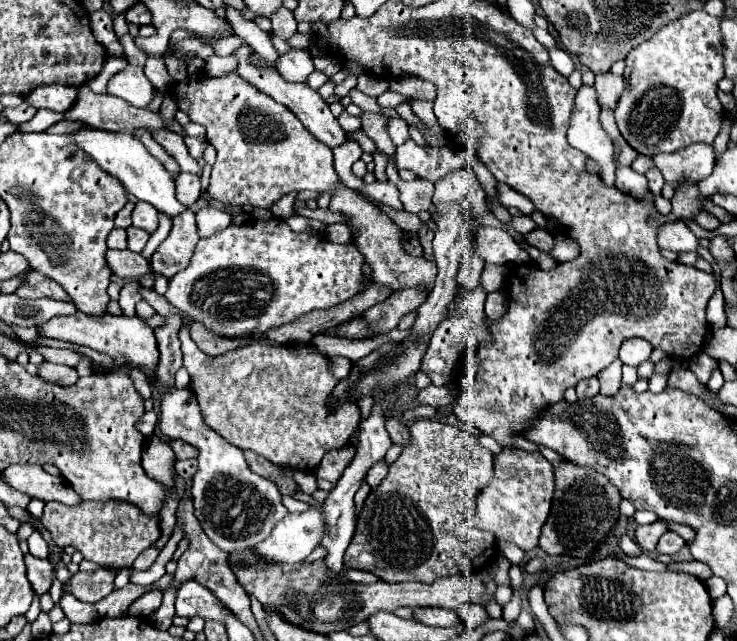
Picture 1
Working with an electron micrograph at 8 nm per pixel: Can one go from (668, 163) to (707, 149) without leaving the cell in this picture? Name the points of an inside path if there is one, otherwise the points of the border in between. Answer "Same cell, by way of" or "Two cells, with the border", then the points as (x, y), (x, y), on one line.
Same cell, by way of (677, 166)

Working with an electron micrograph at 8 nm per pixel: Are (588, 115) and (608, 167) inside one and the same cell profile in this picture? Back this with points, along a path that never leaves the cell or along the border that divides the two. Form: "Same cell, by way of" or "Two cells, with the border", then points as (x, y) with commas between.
Same cell, by way of (592, 140)

